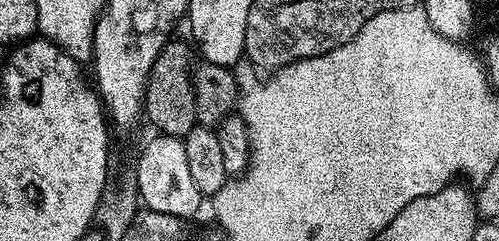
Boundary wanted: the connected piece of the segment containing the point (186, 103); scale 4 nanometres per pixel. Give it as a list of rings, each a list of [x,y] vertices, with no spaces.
[[[169,40],[158,52],[158,60],[150,68],[148,83],[144,89],[144,109],[143,117],[148,118],[148,122],[156,130],[161,130],[161,135],[172,140],[183,140],[195,126],[196,121],[196,93],[192,87],[192,72],[194,61],[194,50],[187,41],[176,42]]]

